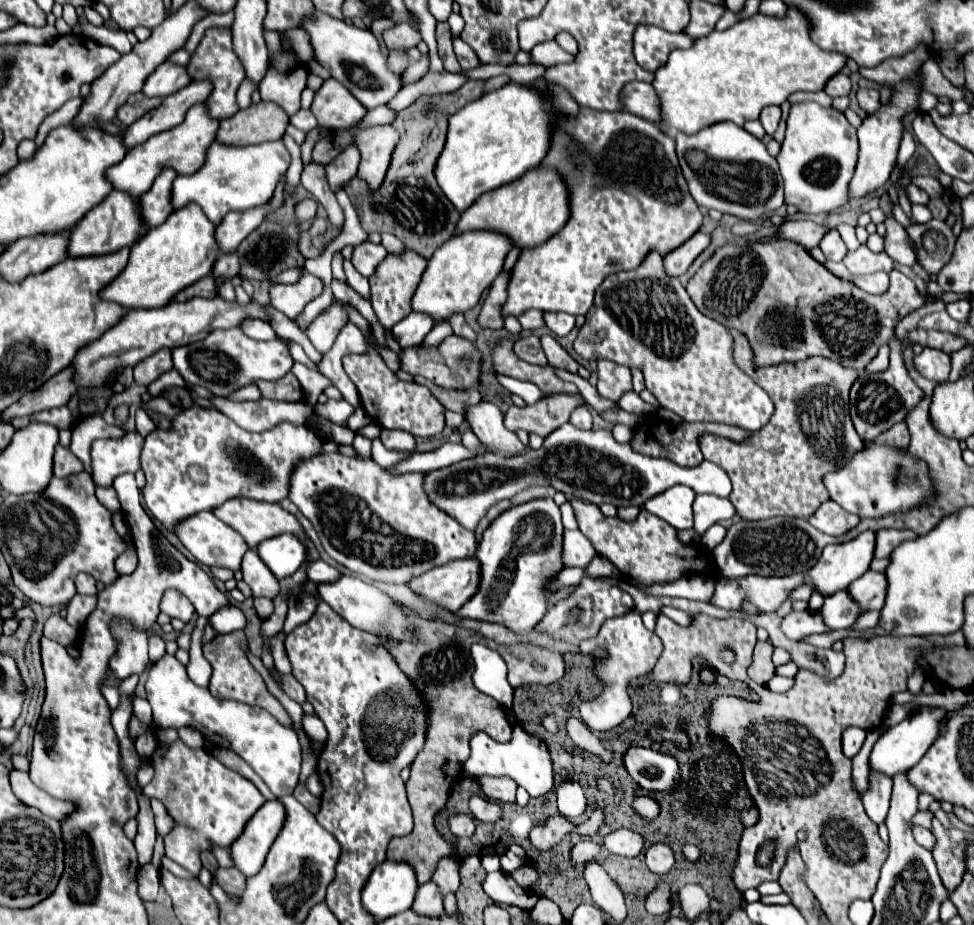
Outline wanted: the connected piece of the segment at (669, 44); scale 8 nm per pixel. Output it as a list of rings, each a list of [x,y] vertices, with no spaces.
[[[638,26],[634,32],[634,58],[648,72],[656,72],[668,62],[672,50],[690,48],[694,38],[680,32],[670,34],[658,26]]]

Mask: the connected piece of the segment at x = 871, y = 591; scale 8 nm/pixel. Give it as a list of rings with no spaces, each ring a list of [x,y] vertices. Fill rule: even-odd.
[[[868,570],[864,576],[848,586],[848,592],[864,610],[882,610],[886,600],[886,574]]]

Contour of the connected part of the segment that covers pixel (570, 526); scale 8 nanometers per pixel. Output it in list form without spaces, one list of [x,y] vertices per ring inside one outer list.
[[[566,502],[566,504],[562,504],[560,506],[560,512],[562,512],[562,524],[564,524],[564,528],[566,530],[576,530],[576,520],[574,520],[574,512],[572,512],[572,508],[570,508],[570,502]]]

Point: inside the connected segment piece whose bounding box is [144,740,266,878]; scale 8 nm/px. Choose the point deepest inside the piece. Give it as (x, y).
(210, 804)

